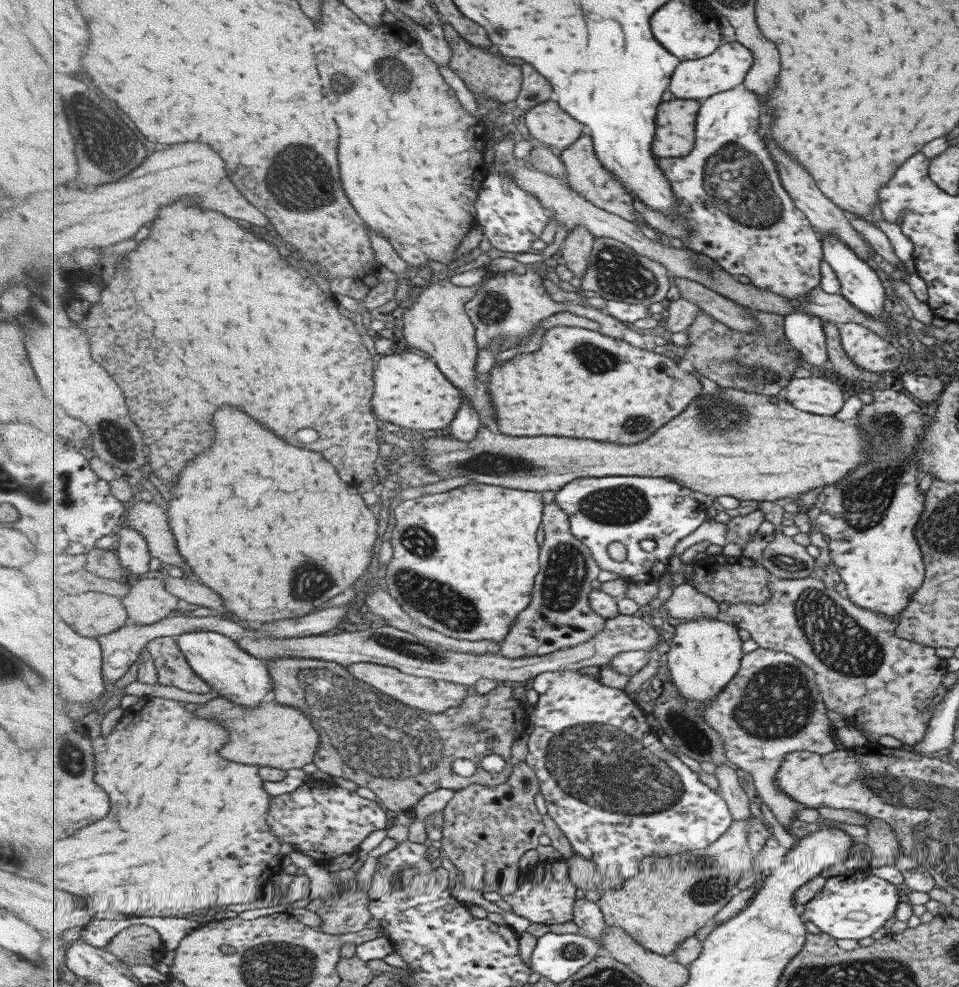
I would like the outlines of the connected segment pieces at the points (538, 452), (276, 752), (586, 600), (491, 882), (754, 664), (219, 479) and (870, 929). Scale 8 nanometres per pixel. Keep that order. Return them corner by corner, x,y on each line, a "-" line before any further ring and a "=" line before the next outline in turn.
720,387
718,394
704,392
681,415
658,430
647,442
623,446
585,438
573,440
561,436
511,436
482,425
478,428
477,436
470,441
459,440
453,434
428,437
417,445
417,451
420,452
424,466
436,472
442,480
464,476
473,483
483,485
557,492
579,478
666,477
709,497
733,496
741,500
773,502
779,498
797,497
811,489
822,488
825,491
835,486
849,476
849,471
866,461
866,452
870,447
866,432
858,427
856,421
841,421
833,416
811,414
799,410
785,398
773,398
767,394
735,388
=
217,697
205,704
201,709
193,711
199,720
219,720
231,732
231,744
227,744
227,758
239,764
259,764
273,766
281,770
293,771
314,763
321,739
313,722
299,708
285,706
275,701
263,702
259,708
245,708
227,698
=
555,501
544,505
542,518
544,543
541,546
541,572
536,576
529,607
520,612
513,628
503,639
501,654
509,658
543,656
557,650
581,645
597,636
606,626
606,618
590,605
593,582
601,568
591,549
572,533
570,516
=
525,761
521,764
515,763
508,781
495,786
494,789
473,783
467,788
456,791
443,813
445,816
444,837
439,844
451,862
463,870
467,888
481,890
481,892
497,892
501,890
503,884
507,884
507,880
511,880
511,890
513,888
517,890
517,886
521,886
519,860
523,858
525,852
535,850
539,846
539,840
545,832
543,816
539,814
535,804
535,796
541,792
542,784
535,769
=
761,647
753,652
744,653
742,667
734,676
734,680
731,680
731,684
727,684
727,688
723,688
723,692
713,702
705,703
705,721
721,735
727,749
727,759
752,775
751,790
754,796
769,806
775,818
787,829
797,819
801,806
805,805
797,802
778,785
776,774
790,753
808,751
823,755
836,751
832,739
834,729
826,713
827,706
823,704
818,685
815,685
812,668
791,653
=
223,406
219,408
219,412
215,412
215,430
217,430
217,436
211,446
215,450
205,450
199,458
187,464
187,468
181,472
179,482
173,490
175,498
173,500
171,496
169,498
171,504
167,513
170,525
176,536
179,550
188,562
189,574
201,580
210,589
216,590
224,598
224,610
229,610
237,618
249,621
253,625
308,615
313,608
329,602
331,598
339,596
349,586
353,586
369,570
369,564
373,560
377,530
381,529
375,512
371,512
369,505
363,502
359,490
343,482
335,466
329,460
325,460
323,454
291,446
289,442
279,438
275,432
267,430
261,422
257,422
255,418
251,418
249,414
241,412
235,406
=
868,870
847,871
829,877
811,900
804,905
804,916
812,922
821,933
833,939
861,940
871,936
885,921
894,916
897,903
901,902
903,893
881,878
871,875

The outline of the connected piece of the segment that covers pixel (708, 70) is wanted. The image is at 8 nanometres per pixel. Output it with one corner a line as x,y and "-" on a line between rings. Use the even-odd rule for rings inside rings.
739,41
723,42
722,46
713,55
699,60
686,60
678,66
671,82
671,92
677,98
693,98
698,101
709,99
710,96
731,90
744,84
747,73
753,66
753,52

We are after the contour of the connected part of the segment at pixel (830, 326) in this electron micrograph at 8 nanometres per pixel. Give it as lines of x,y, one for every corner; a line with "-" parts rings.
827,322
824,323
824,333
826,336
827,356
830,357
831,369
843,378
853,381
855,384
863,380
863,382
877,382
883,374
879,375
876,372
871,372
865,369
857,368
854,362
844,354
840,346
840,339
838,336
837,323

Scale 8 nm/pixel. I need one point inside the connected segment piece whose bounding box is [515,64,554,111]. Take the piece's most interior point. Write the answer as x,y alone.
536,89

